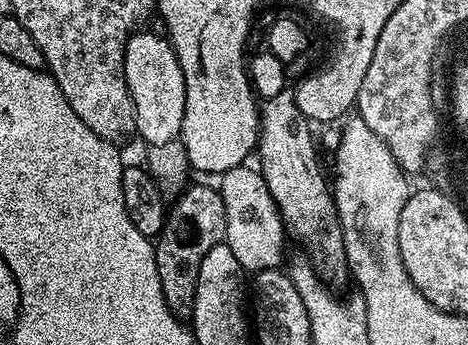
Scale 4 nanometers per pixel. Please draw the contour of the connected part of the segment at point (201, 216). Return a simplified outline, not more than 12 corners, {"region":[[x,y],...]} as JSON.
{"region":[[217,187],[182,188],[153,241],[168,310],[190,318],[226,238]]}

